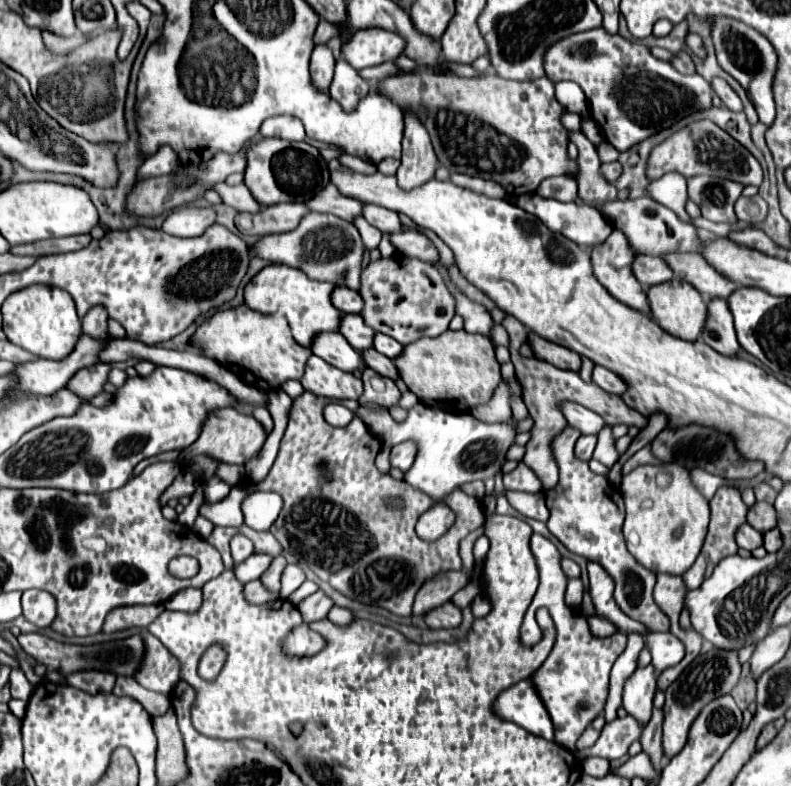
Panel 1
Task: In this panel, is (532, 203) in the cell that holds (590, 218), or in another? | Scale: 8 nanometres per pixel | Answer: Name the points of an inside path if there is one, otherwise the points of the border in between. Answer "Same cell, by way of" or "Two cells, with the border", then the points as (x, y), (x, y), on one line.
Same cell, by way of (561, 208)

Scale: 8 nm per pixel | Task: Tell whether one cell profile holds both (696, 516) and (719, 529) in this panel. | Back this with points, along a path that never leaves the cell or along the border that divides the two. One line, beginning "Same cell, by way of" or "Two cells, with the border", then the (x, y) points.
Two cells, with the border (682, 576), (696, 562), (702, 550), (711, 517), (710, 499)

